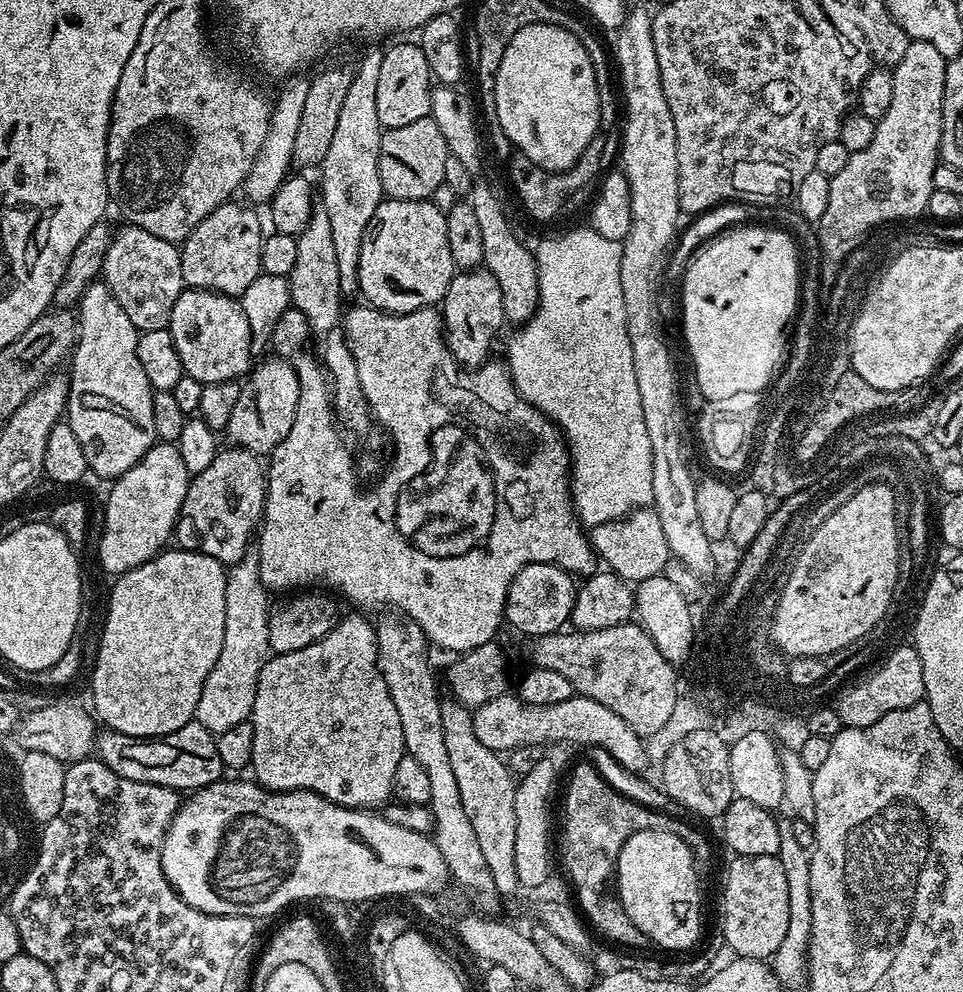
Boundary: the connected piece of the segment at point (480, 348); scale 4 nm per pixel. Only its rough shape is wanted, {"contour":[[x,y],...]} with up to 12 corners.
{"contour":[[479,266],[442,301],[444,342],[465,370],[505,327],[502,286]]}

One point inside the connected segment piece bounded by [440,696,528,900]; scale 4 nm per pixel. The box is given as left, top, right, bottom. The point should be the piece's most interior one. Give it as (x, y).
(488, 792)

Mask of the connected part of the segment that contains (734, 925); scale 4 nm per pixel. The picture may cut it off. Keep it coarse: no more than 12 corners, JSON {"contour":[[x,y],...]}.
{"contour":[[733,855],[720,928],[767,961],[790,922],[779,856]]}

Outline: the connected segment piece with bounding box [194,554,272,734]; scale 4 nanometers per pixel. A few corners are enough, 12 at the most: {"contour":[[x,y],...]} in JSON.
{"contour":[[260,557],[227,569],[222,654],[195,723],[247,721],[270,658]]}

